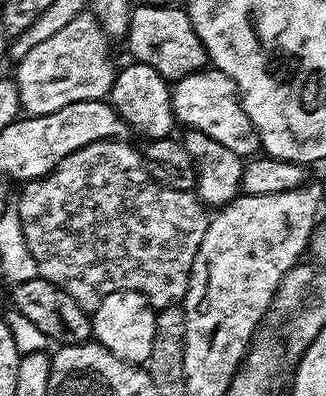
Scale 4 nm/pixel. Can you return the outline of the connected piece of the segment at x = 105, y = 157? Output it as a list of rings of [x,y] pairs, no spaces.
[[[123,139],[93,141],[93,145],[85,145],[81,149],[77,149],[75,153],[69,153],[69,157],[65,157],[48,175],[42,175],[39,179],[26,180],[22,187],[23,192],[19,195],[17,210],[21,221],[21,229],[25,233],[25,241],[29,245],[29,253],[33,253],[33,261],[39,270],[38,278],[53,281],[53,285],[57,285],[65,293],[69,293],[86,312],[94,312],[95,308],[101,305],[101,301],[105,297],[109,297],[109,293],[117,293],[118,291],[141,293],[148,303],[156,309],[178,304],[186,295],[189,277],[193,269],[193,261],[197,257],[197,249],[205,237],[205,229],[209,222],[208,208],[194,190],[178,191],[175,188],[163,186],[155,180],[147,171],[144,156],[138,150],[135,152],[127,144],[127,141]]]

